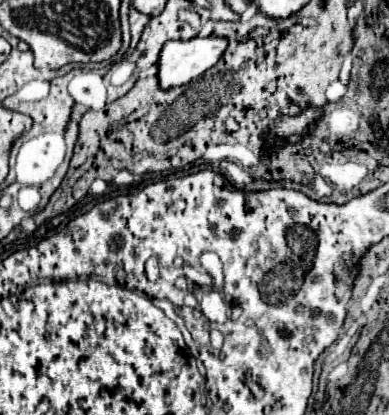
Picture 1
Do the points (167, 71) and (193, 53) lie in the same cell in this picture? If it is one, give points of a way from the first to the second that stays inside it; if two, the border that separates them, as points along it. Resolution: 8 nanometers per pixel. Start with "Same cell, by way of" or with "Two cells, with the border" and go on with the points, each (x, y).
Same cell, by way of (181, 67)

